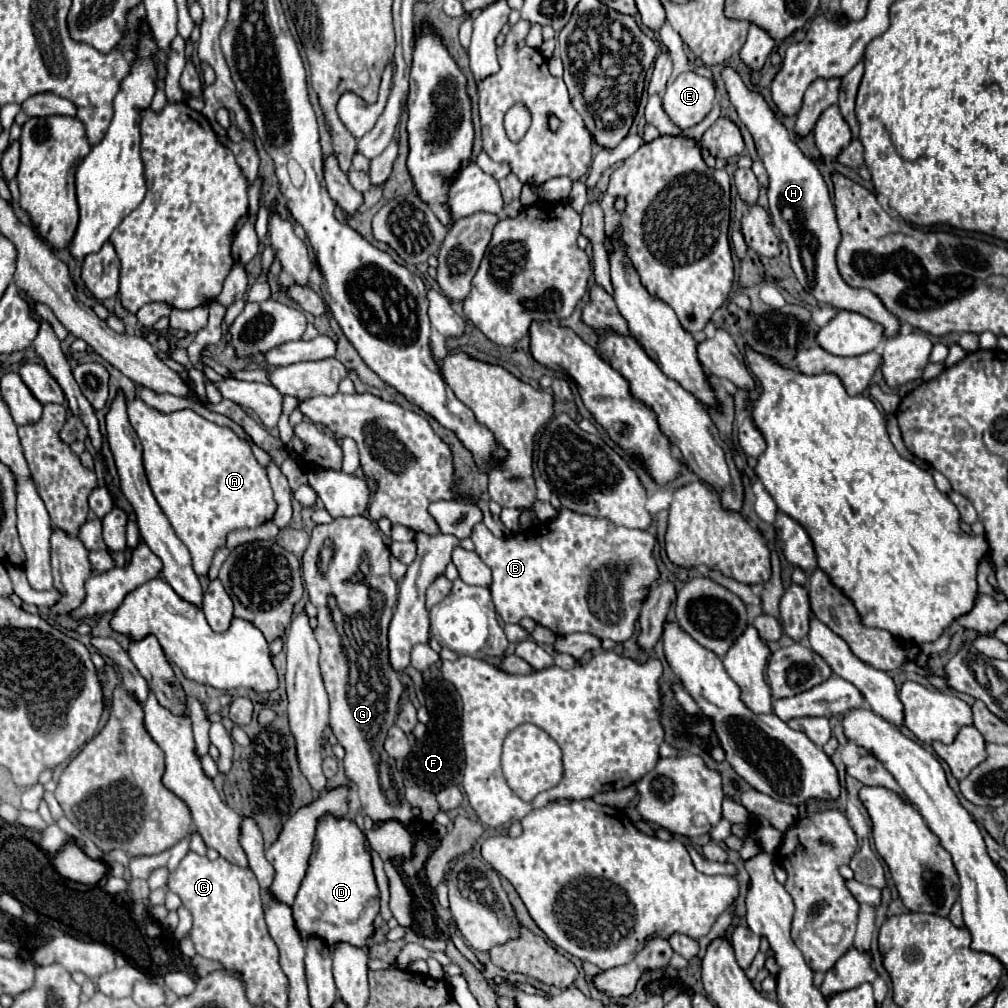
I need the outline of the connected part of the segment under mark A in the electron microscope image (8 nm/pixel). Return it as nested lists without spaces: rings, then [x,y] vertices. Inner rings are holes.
[[[134,397],[128,403],[128,417],[144,447],[142,459],[144,459],[144,469],[146,469],[150,489],[160,509],[172,523],[174,533],[188,547],[196,575],[204,577],[208,575],[216,549],[226,545],[226,535],[230,531],[244,529],[244,527],[258,527],[260,523],[266,523],[272,519],[276,511],[276,501],[272,497],[266,471],[252,455],[252,449],[246,441],[242,441],[228,427],[218,427],[216,423],[206,421],[192,409],[162,413],[154,407],[148,407],[140,397]]]

